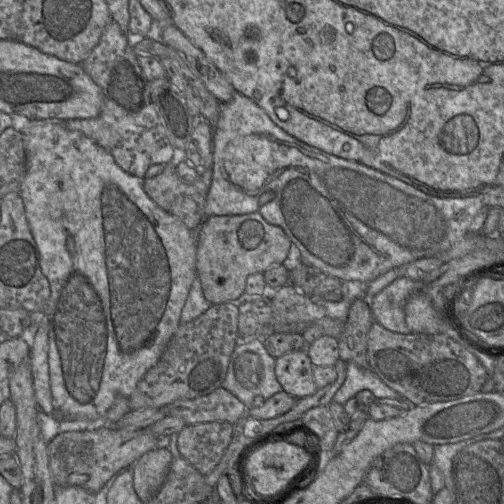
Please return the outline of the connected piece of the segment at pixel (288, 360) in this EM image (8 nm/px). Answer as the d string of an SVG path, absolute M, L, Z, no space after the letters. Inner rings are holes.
M306 349L292 351L276 358L276 379L283 391L295 399L311 396L317 391L313 367Z

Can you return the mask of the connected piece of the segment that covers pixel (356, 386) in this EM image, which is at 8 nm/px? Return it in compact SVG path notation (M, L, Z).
M347 362L346 377L342 386L333 396L332 401L344 405L350 398L361 390L369 390L376 399L391 398L398 401L405 400L399 393L387 386L370 369L364 369L354 362Z

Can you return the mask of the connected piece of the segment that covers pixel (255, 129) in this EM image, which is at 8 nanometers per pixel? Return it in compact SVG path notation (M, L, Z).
M236 93L233 99L222 103L219 119L212 132L212 181L204 207L205 218L210 216L241 215L259 213L268 223L281 227L291 242L299 249L304 263L308 263L326 275L346 280L342 285L342 299L340 301L325 301L326 316L346 321L351 304L356 299L365 299L367 283L391 269L401 269L417 259L441 255L448 251L469 233L469 227L476 214L484 206L479 195L461 196L461 198L437 198L430 196L415 187L362 163L346 160L316 147L299 141L277 126L253 100Z

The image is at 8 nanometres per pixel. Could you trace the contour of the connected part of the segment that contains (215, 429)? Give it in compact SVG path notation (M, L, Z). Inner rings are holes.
M225 421L186 425L178 434L181 457L202 475L207 475L219 463L227 449L234 425Z

